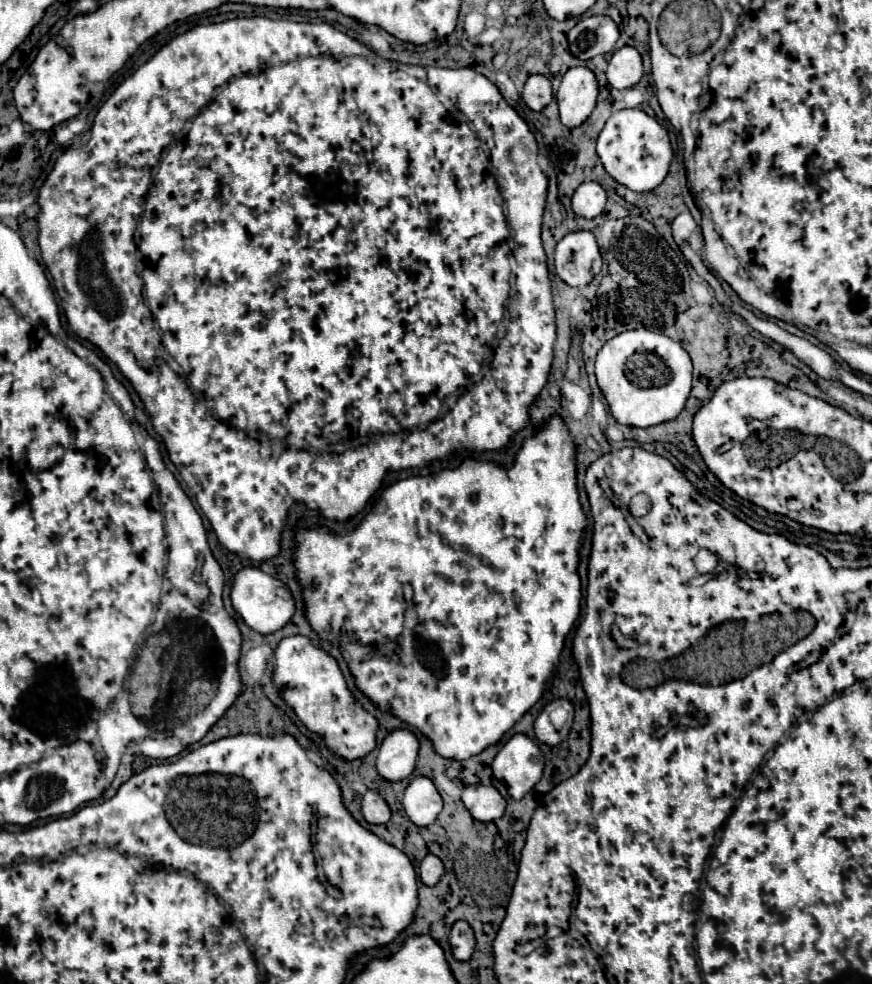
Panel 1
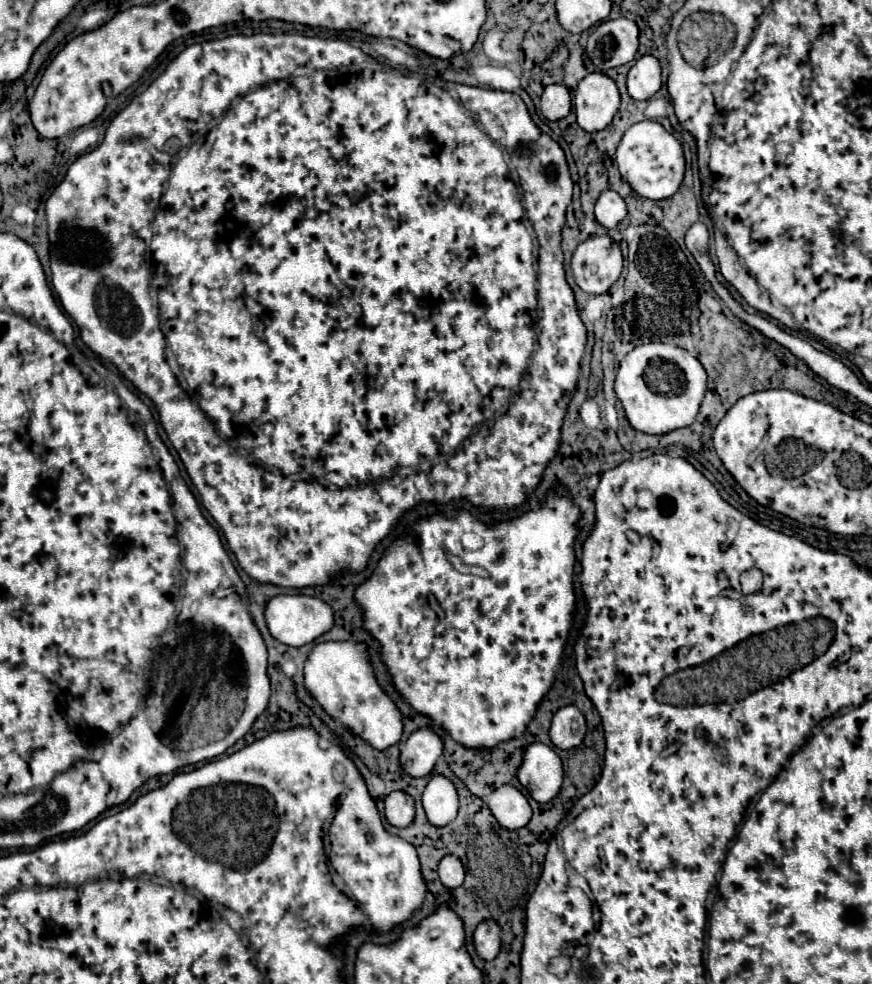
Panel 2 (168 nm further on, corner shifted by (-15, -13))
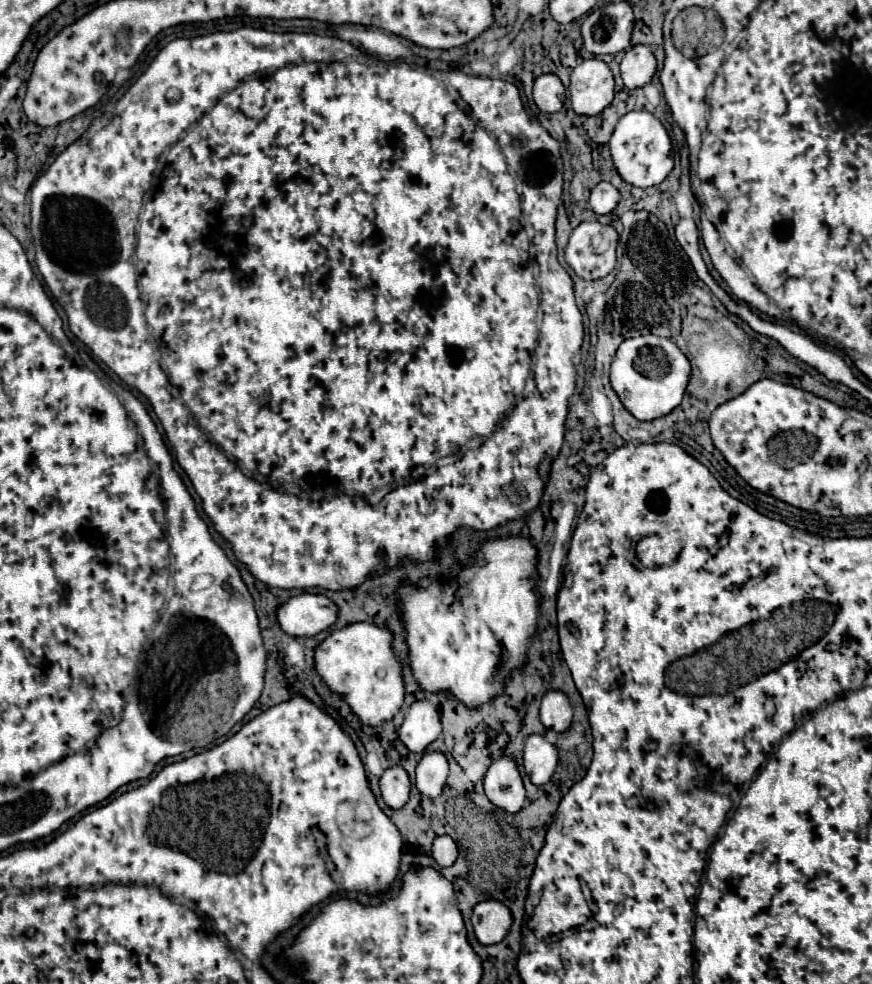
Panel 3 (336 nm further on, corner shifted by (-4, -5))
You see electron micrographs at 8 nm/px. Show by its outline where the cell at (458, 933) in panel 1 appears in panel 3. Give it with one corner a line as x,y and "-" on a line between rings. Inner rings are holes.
486,900
486,902
476,904
470,920
472,920
474,934
480,944
502,942
502,938
506,936
512,924
510,910
504,904
500,904
498,900

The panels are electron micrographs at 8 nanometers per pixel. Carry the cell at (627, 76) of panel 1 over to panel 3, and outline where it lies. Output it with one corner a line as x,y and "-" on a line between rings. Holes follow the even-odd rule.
632,46
620,62
620,74
626,88
640,88
652,80
656,72
656,58
648,46

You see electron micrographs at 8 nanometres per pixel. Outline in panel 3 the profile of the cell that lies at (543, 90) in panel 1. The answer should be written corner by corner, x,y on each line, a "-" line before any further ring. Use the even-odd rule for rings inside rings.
542,74
534,82
534,102
542,112
558,112
566,98
566,90
556,74

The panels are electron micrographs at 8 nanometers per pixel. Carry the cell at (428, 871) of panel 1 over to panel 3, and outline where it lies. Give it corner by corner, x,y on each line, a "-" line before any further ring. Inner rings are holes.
438,836
432,846
432,858
440,868
450,868
458,856
456,844
450,836

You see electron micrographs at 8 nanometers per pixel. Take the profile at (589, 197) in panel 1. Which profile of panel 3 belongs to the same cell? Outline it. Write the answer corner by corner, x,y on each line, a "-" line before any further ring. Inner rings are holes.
600,182
592,188
588,204
596,214
610,214
616,208
618,200
620,200
620,192
610,182

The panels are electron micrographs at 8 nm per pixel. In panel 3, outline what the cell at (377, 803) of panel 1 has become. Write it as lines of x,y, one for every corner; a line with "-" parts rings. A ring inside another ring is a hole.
400,766
388,768
380,778
380,792
382,792
382,800
390,808
394,810
404,808
408,802
408,792
410,792
410,780
406,770

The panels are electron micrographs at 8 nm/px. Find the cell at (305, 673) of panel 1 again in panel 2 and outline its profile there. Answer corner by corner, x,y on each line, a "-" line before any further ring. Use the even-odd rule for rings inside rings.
321,642
305,662
305,686
317,698
331,718
339,718
353,734
367,740
373,748
383,750
399,742
403,734
403,714
389,694
379,686
367,644
363,642

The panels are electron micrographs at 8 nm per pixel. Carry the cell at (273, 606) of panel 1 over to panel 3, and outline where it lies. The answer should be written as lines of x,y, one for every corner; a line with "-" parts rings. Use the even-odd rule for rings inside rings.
304,592
280,604
276,618
282,632
290,636
314,636
334,624
336,604
322,594

